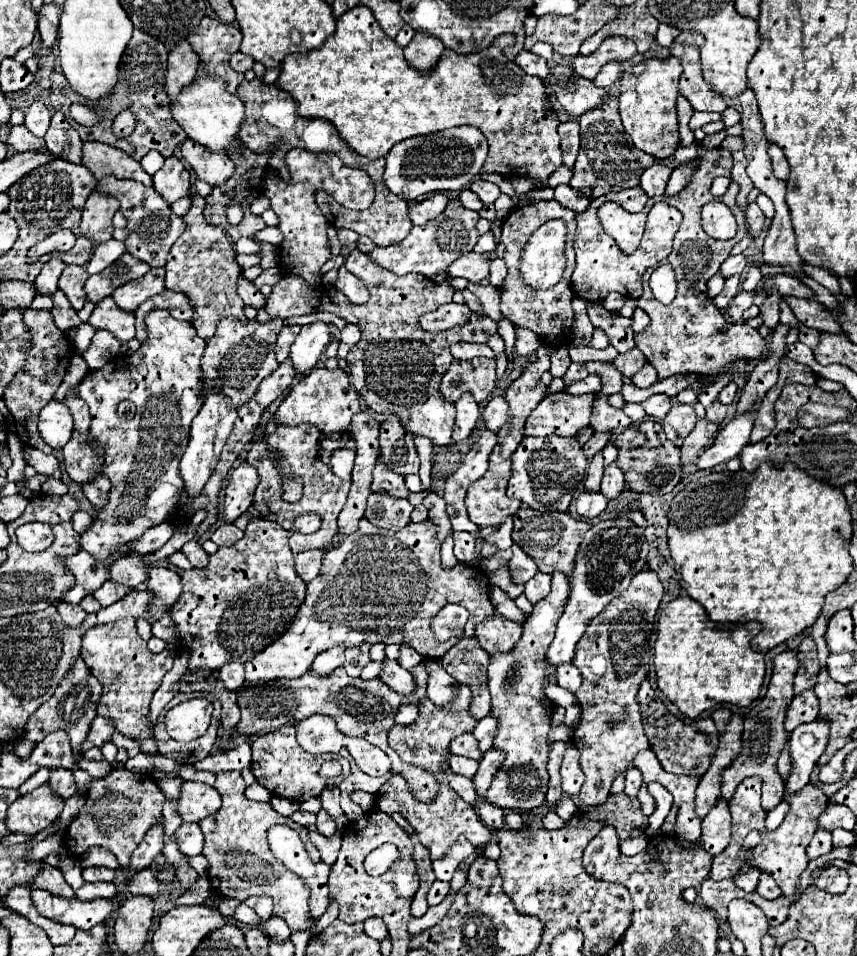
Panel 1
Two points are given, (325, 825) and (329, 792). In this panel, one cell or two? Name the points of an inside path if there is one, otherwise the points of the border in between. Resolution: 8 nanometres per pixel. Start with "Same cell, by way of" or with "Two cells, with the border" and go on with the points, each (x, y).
Two cells, with the border (321, 808), (325, 809), (325, 812), (328, 812), (330, 814), (330, 817), (332, 817), (332, 819), (336, 822), (336, 825), (338, 826), (338, 831)

